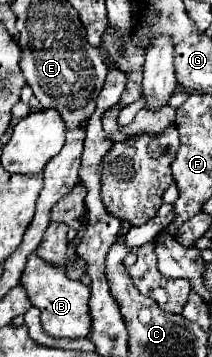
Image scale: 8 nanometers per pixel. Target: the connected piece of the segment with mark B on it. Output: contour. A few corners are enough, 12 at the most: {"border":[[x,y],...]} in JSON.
{"border":[[32,252],[20,284],[56,338],[88,336],[90,288]]}

